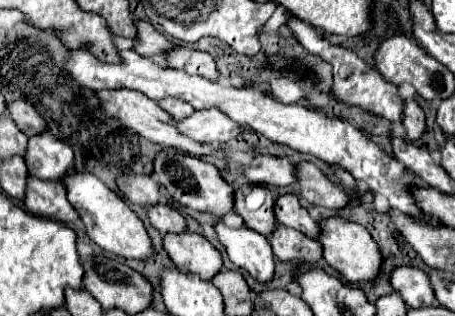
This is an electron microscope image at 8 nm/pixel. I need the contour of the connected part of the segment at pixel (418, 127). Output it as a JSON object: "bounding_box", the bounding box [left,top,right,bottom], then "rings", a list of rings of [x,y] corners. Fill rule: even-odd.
{"bounding_box":[403,98,425,140],"rings":[[[413,98],[403,100],[403,104],[405,104],[405,108],[403,108],[403,126],[405,126],[407,138],[417,140],[425,130],[425,114]]]}

